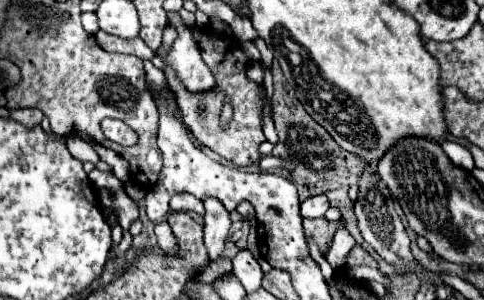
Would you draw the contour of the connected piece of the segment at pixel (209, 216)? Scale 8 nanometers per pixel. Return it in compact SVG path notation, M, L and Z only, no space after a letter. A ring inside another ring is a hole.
M212 196L204 198L204 208L204 244L208 248L210 260L218 260L224 250L224 242L230 236L232 220L222 202Z

